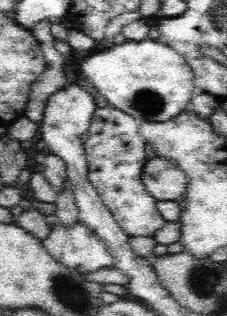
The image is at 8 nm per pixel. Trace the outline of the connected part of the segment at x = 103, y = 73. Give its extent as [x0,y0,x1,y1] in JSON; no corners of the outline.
[80,38,198,122]

